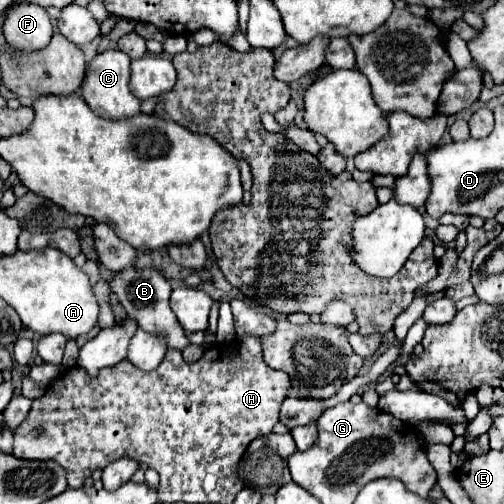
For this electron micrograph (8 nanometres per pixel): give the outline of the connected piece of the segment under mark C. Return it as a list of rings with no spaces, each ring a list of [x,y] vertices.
[[[109,48],[105,52],[99,52],[87,66],[87,74],[81,86],[81,96],[89,104],[89,108],[109,120],[119,120],[119,118],[131,118],[141,112],[141,100],[137,100],[131,90],[129,90],[129,64],[131,58],[115,48]]]

